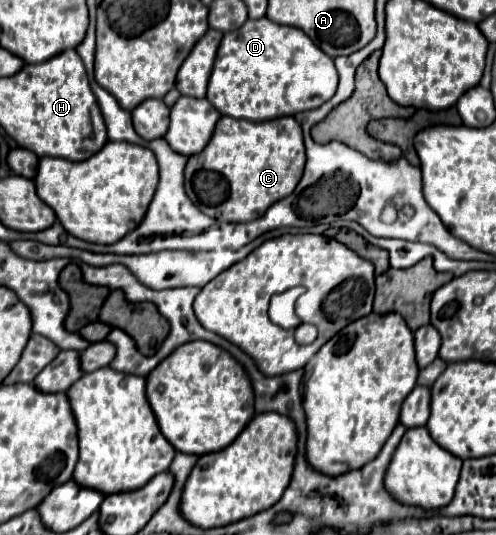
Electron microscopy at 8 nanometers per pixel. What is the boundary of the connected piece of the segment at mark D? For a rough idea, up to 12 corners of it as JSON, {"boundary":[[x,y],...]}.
{"boundary":[[269,18],[225,32],[207,100],[261,122],[317,108],[333,60]]}

